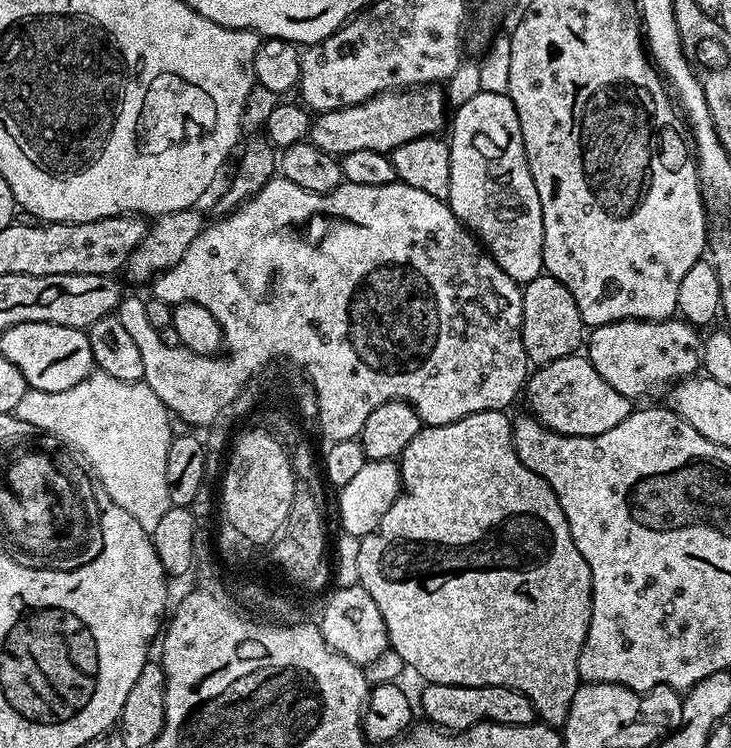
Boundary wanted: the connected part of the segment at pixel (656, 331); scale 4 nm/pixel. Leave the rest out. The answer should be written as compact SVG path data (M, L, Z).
M673 318L671 320L619 320L603 324L591 329L586 340L586 355L588 361L622 394L627 400L640 402L643 396L656 396L667 393L673 382L687 380L701 371L701 345L702 336L687 320Z

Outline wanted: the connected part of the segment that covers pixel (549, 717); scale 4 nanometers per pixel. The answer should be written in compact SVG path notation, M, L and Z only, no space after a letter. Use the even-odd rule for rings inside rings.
M486 410L478 414L470 414L458 422L450 422L442 426L424 426L421 427L418 434L414 434L414 438L406 446L406 450L398 457L400 483L402 485L400 495L393 502L393 505L390 506L389 510L386 511L385 516L381 519L380 525L360 541L360 549L358 550L359 585L366 590L366 594L370 594L370 598L374 598L374 603L377 604L378 611L382 614L382 622L386 622L390 648L401 656L409 669L413 668L421 676L421 681L430 684L453 684L454 686L510 686L514 690L526 694L526 698L530 698L537 717L543 723L549 726L560 726L563 725L566 714L570 714L570 702L574 698L577 688L582 683L578 674L578 654L582 654L582 646L586 642L586 634L590 626L590 614L592 613L592 575L590 574L590 566L586 566L586 558L582 558L582 554L578 554L578 546L574 546L572 535L570 534L570 526L566 522L566 514L562 514L562 506L558 502L554 490L550 490L548 483L542 478L538 478L538 474L534 474L534 470L522 466L522 462L512 445L512 420L510 416L507 416L508 414L504 410L498 412Z

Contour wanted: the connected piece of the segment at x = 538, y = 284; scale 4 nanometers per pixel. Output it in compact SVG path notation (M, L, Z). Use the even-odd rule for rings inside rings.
M541 274L530 283L523 285L522 291L524 305L522 306L520 333L529 361L539 366L573 355L579 349L576 347L579 344L581 347L585 339L586 326L582 322L580 311L570 290L566 290L566 286L562 286L562 282L558 282L552 276Z

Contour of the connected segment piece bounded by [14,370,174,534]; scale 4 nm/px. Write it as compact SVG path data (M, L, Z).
M93 370L78 386L70 386L70 390L30 390L22 402L18 402L14 415L22 418L22 422L30 422L37 433L56 437L85 461L88 459L99 487L104 488L108 497L122 506L142 530L151 534L166 515L166 458L174 437L173 421L168 407L146 383L122 382Z

